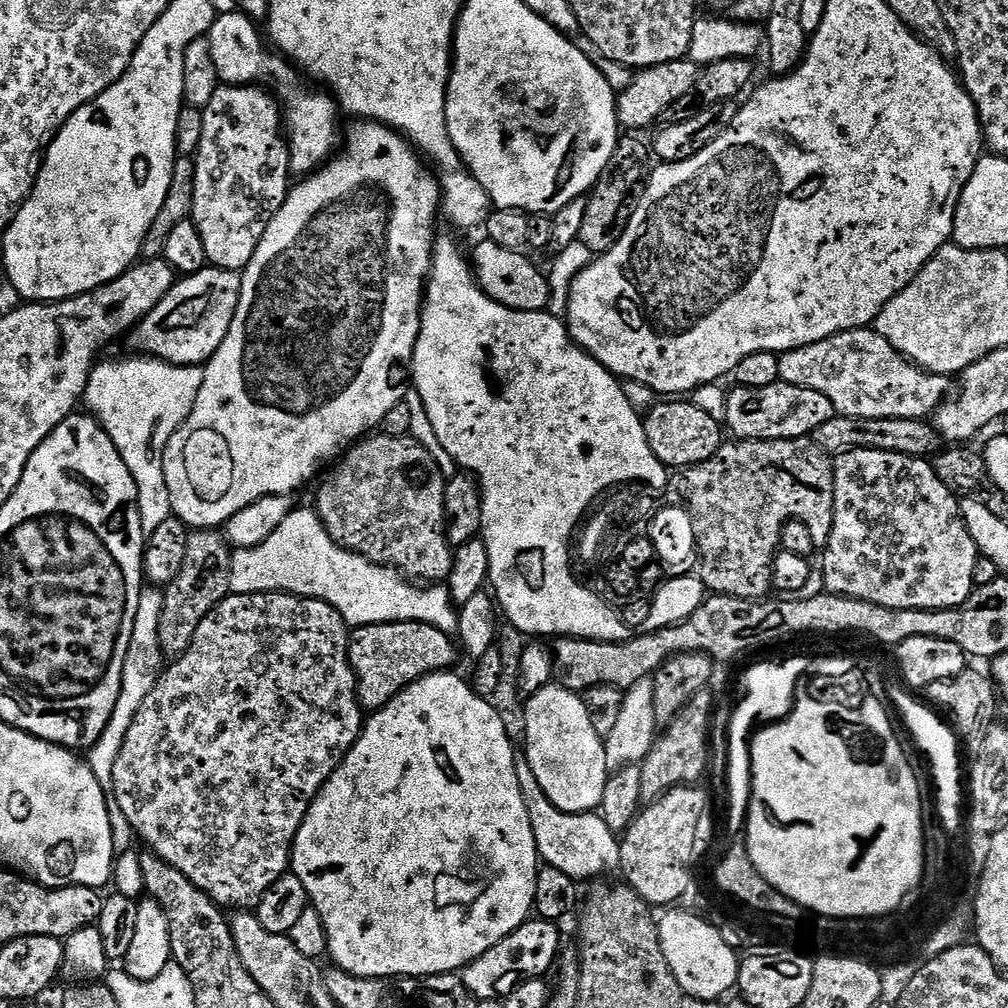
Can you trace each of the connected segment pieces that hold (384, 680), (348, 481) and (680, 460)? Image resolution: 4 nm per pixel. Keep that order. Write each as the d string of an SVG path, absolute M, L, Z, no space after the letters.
M413 620L361 624L358 632L360 632L358 691L361 705L368 710L384 708L405 688L421 680L423 676L451 669L452 663L460 654L462 656L457 641L433 624L423 624Z
M372 434L349 447L339 464L340 469L333 474L332 481L317 494L316 504L314 503L315 511L320 513L320 519L327 525L337 543L359 552L376 564L397 569L405 577L415 578L420 582L447 581L454 561L454 548L448 542L448 480L439 468L434 454L411 435L392 437Z
M672 398L669 404L658 402L646 416L646 427L654 454L669 470L692 468L695 464L706 462L718 454L726 442L726 432L704 408L696 404L687 404L687 399Z

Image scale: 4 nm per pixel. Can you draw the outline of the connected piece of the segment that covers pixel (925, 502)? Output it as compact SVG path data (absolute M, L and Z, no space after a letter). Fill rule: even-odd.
M859 448L853 452L845 452L835 461L836 465L836 502L832 533L828 536L828 553L824 556L824 574L826 576L827 591L837 596L849 596L855 600L866 600L871 604L886 606L890 610L938 610L939 608L961 608L967 604L977 587L976 567L982 564L980 547L974 542L970 530L964 521L962 500L953 489L936 473L935 467L927 459L874 450L873 448Z

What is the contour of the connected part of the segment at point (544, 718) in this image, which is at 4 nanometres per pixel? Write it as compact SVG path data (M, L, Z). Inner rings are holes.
M551 684L538 692L531 693L524 707L523 721L528 740L526 758L532 768L533 779L538 781L546 791L549 800L560 811L572 814L597 811L605 798L612 769L607 756L605 739L593 724L587 701L579 693L558 684Z

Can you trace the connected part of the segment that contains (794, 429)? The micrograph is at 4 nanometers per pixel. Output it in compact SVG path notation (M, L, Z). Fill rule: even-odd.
M778 383L746 388L736 386L728 400L728 424L733 437L741 440L786 440L808 438L837 416L835 406L826 394L800 388L796 384Z

